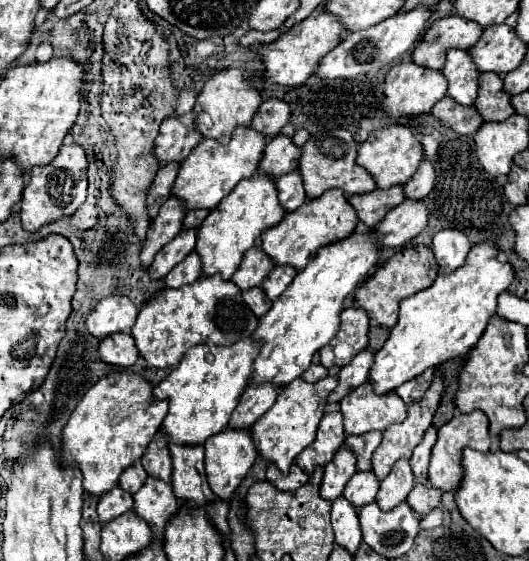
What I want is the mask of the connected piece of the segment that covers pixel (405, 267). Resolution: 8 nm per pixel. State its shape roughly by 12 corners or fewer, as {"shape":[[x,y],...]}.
{"shape":[[424,245],[390,257],[362,287],[356,303],[380,325],[368,347],[378,351],[398,323],[398,303],[438,275]]}

